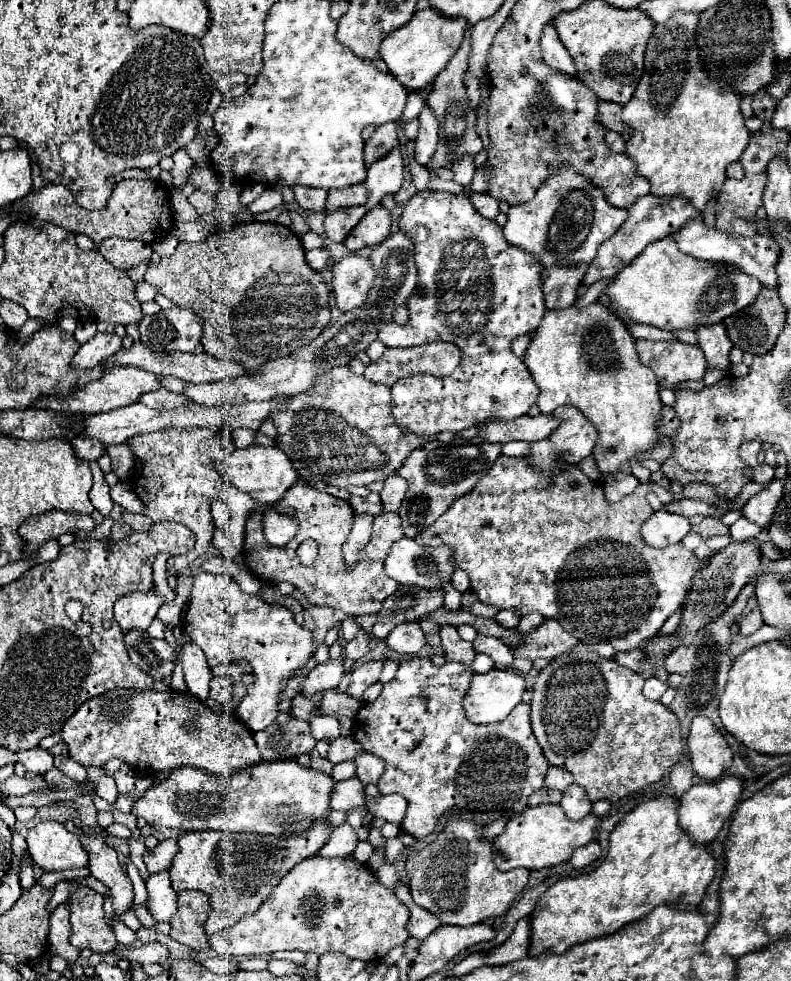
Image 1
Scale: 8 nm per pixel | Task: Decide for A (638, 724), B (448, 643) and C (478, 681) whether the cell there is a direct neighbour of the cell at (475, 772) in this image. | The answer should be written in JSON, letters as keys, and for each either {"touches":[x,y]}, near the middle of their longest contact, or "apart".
{"A":{"touches":[536,738]},"B":{"touches":[460,663]},"C":{"touches":[479,723]}}

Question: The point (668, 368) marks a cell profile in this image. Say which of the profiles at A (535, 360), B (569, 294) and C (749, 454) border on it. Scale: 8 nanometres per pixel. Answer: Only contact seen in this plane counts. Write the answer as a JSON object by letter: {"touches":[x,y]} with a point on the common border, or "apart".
{"A":{"touches":[645,365]},"B":"apart","C":"apart"}

